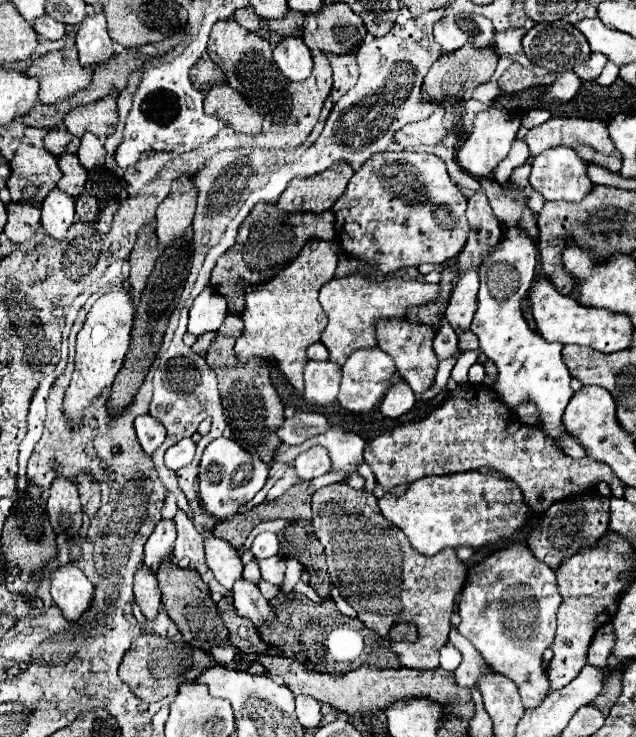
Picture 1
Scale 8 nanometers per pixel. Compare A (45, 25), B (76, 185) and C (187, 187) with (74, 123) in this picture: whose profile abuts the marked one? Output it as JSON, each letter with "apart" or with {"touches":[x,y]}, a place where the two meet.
{"A":"apart","B":"apart","C":"apart"}

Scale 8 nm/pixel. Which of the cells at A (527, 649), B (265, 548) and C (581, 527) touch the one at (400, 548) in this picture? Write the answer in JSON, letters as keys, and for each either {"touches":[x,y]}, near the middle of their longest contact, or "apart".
{"A":{"touches":[462,588]},"B":"apart","C":"apart"}

